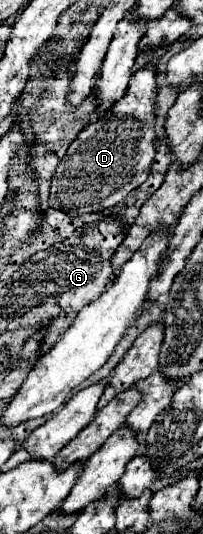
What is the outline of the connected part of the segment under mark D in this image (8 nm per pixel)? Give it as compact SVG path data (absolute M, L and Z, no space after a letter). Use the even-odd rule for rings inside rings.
M139 69L131 77L127 93L113 105L113 109L77 135L51 179L49 207L69 213L71 217L99 213L121 203L127 193L145 181L155 149L155 79L157 73L153 69Z

